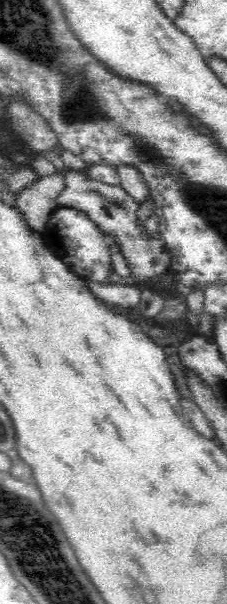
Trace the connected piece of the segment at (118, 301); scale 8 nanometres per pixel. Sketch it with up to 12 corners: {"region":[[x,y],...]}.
{"region":[[85,280],[91,293],[114,309],[139,306],[141,292],[127,281]]}

